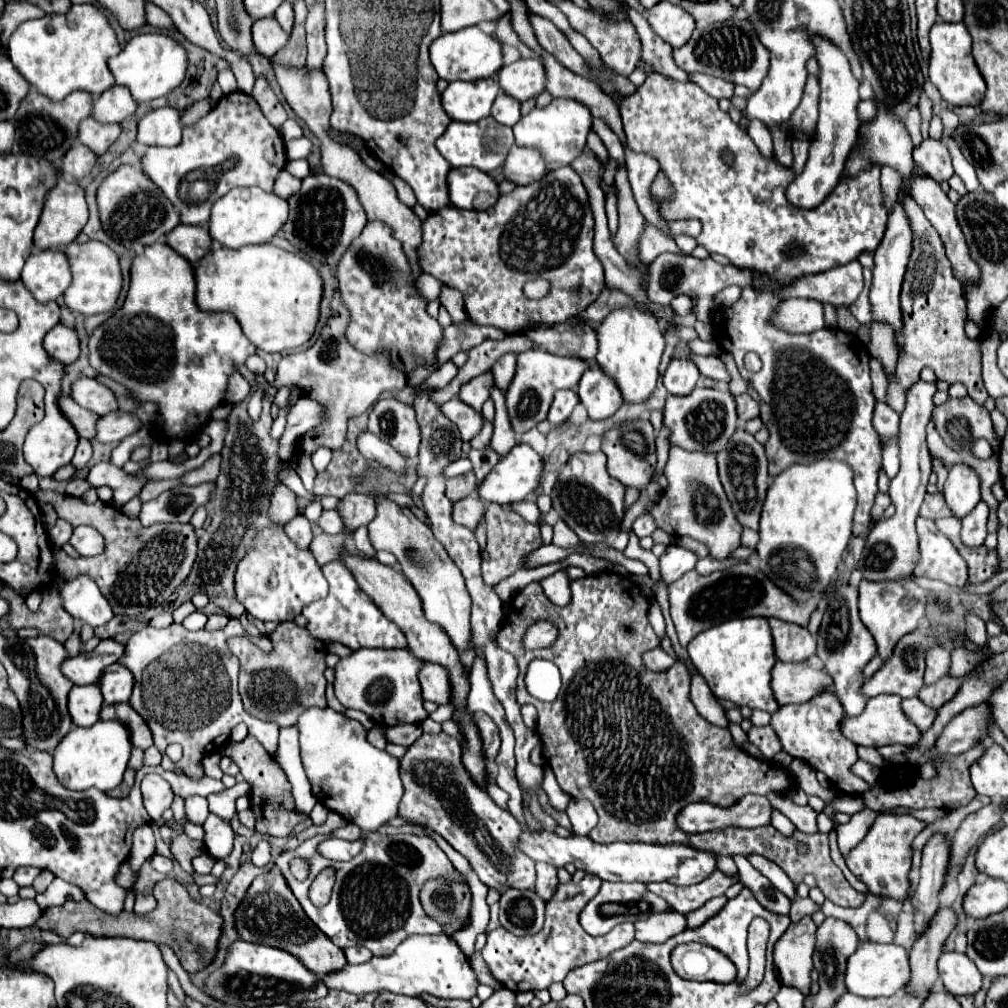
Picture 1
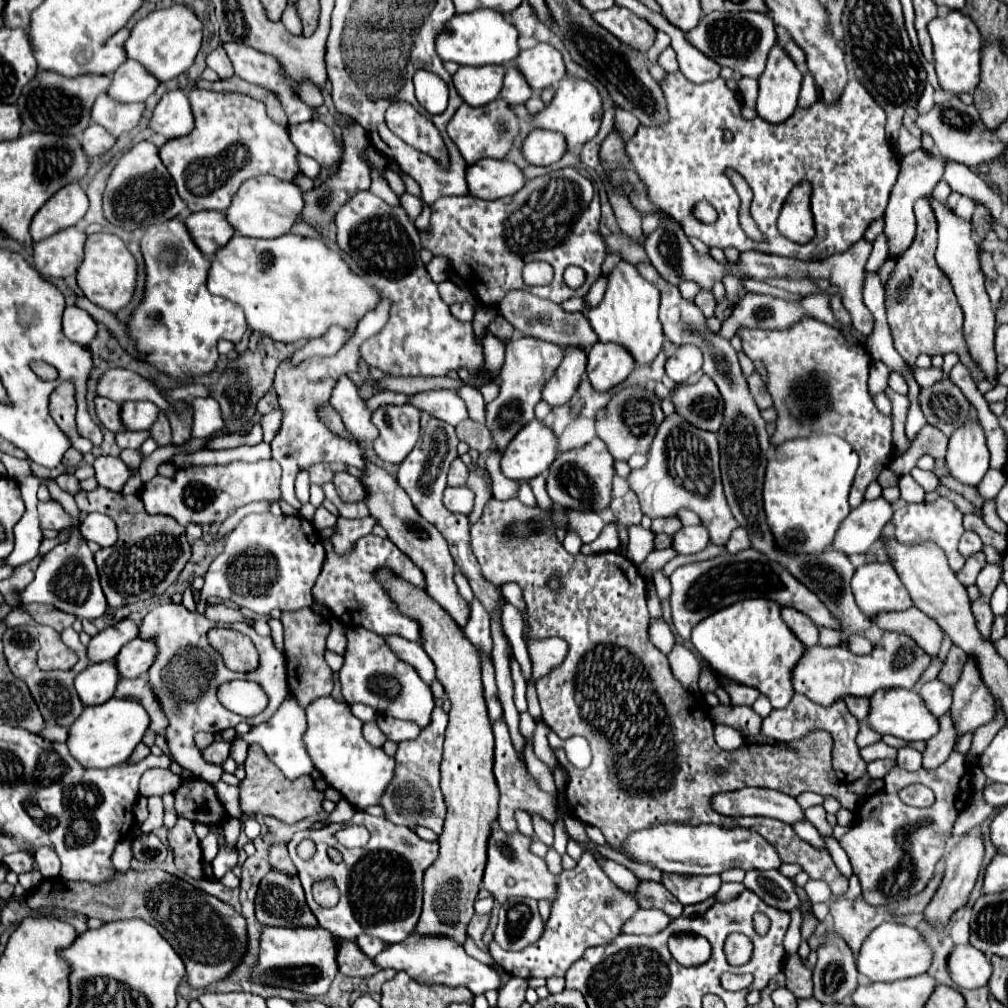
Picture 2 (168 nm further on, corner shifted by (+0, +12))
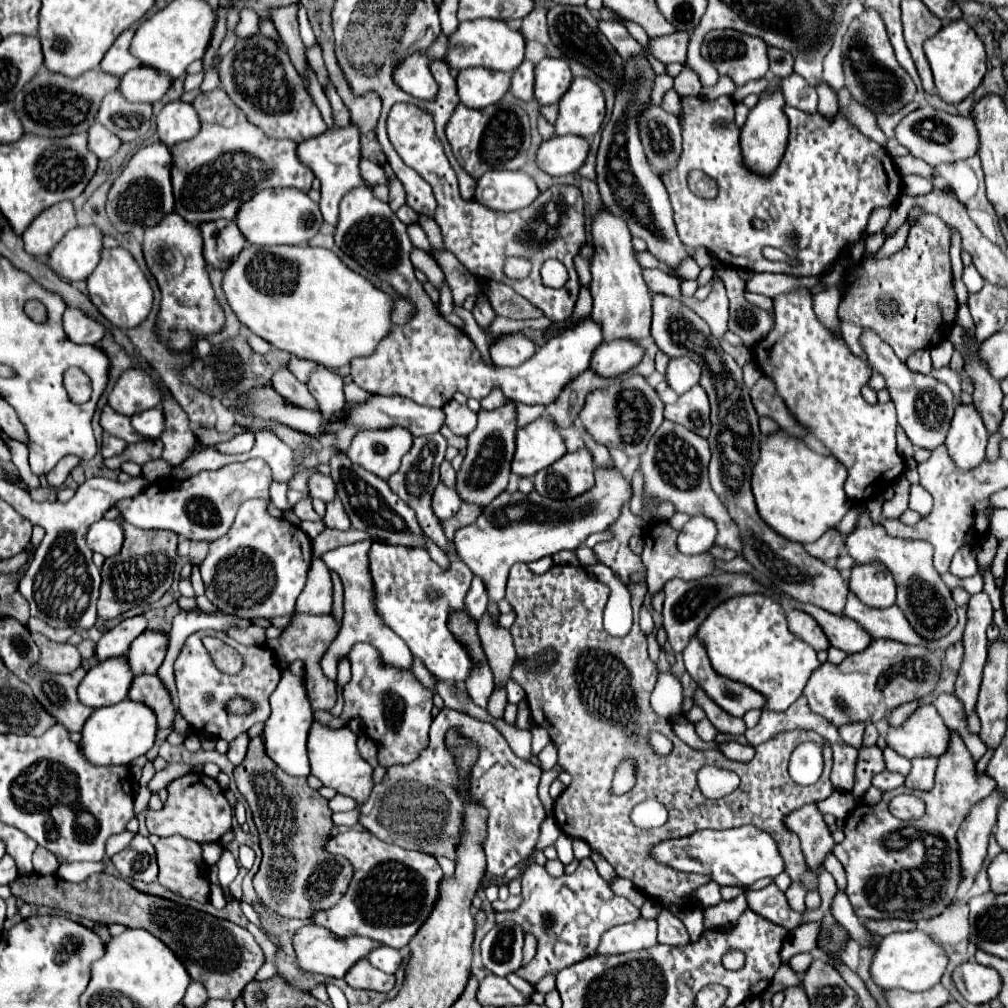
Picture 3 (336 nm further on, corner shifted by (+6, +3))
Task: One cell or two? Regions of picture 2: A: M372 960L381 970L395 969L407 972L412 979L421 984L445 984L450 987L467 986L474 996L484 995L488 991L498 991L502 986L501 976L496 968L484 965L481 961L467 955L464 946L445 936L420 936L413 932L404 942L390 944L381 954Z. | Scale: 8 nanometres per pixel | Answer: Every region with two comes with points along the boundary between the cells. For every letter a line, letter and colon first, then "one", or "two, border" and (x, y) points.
A: one

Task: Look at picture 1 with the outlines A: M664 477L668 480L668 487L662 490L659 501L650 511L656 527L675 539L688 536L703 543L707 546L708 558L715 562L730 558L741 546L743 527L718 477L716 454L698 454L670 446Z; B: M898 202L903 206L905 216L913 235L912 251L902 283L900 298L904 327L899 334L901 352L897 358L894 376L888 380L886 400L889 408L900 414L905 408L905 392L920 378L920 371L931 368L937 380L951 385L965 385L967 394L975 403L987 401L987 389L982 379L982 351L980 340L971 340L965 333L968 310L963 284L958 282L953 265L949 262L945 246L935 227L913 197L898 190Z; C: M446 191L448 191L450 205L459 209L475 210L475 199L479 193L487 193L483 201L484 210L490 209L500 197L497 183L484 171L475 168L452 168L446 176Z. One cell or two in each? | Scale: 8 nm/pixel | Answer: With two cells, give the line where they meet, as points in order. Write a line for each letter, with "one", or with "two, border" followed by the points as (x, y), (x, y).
A: one
B: one
C: one

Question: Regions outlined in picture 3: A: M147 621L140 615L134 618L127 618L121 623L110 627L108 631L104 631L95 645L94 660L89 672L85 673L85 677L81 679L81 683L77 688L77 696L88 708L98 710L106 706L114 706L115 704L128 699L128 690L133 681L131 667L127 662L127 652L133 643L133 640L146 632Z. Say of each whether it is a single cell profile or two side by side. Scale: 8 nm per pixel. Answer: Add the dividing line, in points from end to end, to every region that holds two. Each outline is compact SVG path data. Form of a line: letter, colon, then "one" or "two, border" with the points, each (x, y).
A: two, border (125, 657), (111, 657), (95, 662)

